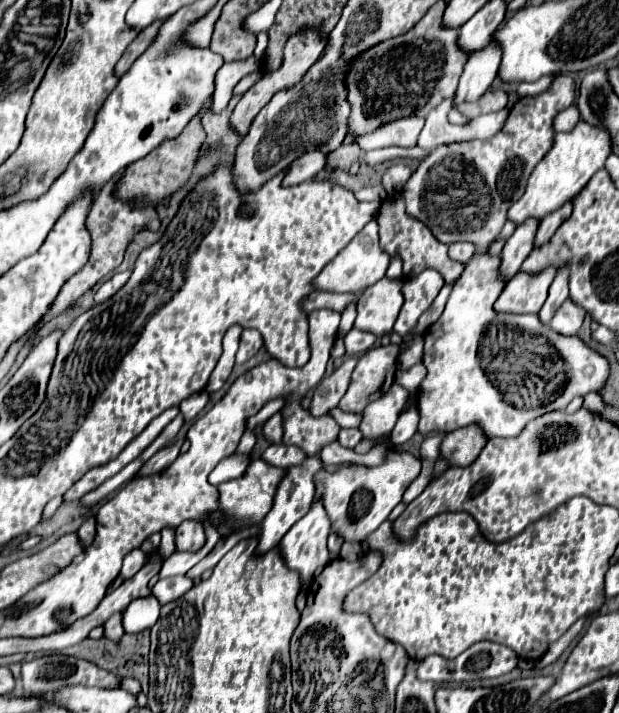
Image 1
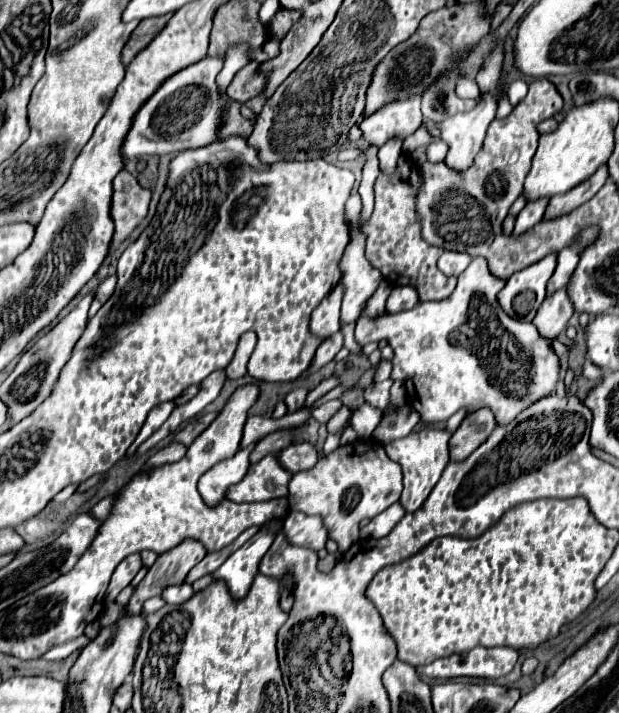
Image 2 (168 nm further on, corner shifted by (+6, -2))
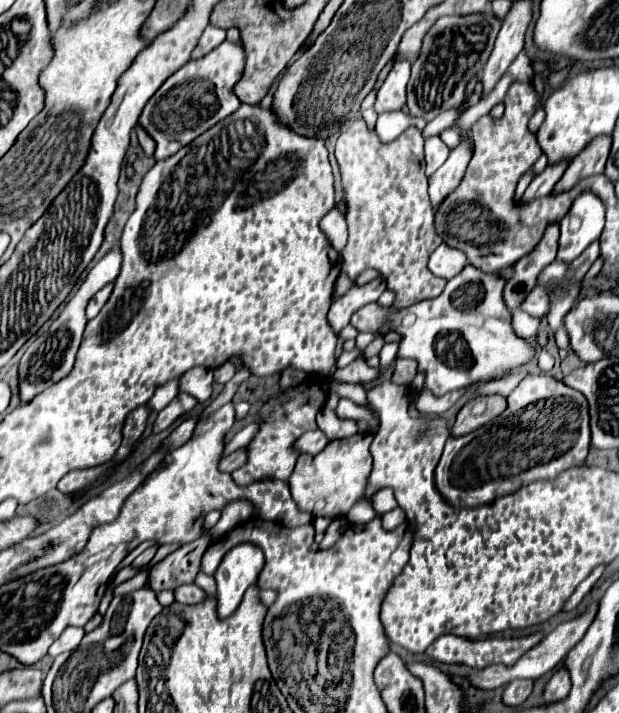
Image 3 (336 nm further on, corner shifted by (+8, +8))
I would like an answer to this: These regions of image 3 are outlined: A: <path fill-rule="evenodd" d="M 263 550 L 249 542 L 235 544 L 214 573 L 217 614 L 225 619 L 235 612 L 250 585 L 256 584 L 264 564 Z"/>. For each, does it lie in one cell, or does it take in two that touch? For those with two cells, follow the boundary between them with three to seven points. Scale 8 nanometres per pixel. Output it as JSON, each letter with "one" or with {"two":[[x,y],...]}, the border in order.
{"A":"one"}

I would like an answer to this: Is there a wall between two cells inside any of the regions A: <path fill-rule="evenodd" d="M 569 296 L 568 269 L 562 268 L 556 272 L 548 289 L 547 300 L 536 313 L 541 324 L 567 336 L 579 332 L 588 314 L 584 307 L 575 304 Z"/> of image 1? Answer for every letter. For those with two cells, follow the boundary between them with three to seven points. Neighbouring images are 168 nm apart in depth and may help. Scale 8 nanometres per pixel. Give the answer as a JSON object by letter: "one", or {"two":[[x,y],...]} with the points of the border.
{"A":{"two":[[568,297],[558,307],[548,325]]}}

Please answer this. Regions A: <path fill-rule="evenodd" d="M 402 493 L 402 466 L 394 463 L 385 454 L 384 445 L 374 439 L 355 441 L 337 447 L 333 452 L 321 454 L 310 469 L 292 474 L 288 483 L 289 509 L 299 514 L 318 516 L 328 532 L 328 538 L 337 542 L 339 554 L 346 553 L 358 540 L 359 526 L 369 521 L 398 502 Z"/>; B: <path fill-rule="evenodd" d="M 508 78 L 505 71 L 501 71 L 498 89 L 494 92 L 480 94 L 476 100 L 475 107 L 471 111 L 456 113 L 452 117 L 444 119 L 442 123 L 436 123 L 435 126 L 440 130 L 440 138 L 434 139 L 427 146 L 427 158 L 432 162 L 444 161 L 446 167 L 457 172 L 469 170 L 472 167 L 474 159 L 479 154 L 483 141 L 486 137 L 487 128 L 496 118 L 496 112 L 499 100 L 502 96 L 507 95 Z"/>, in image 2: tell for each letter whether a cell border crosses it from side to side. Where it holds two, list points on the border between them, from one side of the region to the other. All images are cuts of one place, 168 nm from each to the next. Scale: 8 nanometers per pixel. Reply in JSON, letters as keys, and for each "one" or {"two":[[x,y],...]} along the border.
{"A":"one","B":{"two":[[440,137],[448,147],[444,160]]}}

